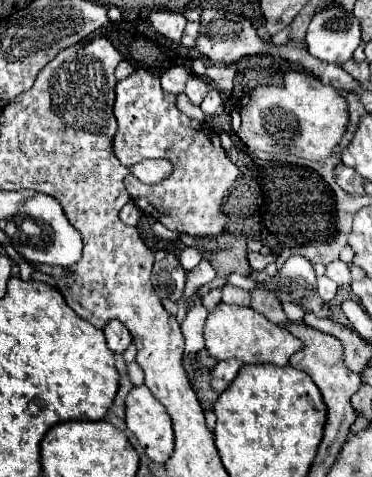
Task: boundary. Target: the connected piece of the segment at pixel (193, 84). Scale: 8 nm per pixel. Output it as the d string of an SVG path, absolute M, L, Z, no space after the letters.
M191 76L191 78L187 80L185 94L189 96L189 100L191 100L195 106L201 104L201 100L205 98L207 92L209 92L209 84L207 84L205 80L201 80L201 78L197 78L197 76Z

